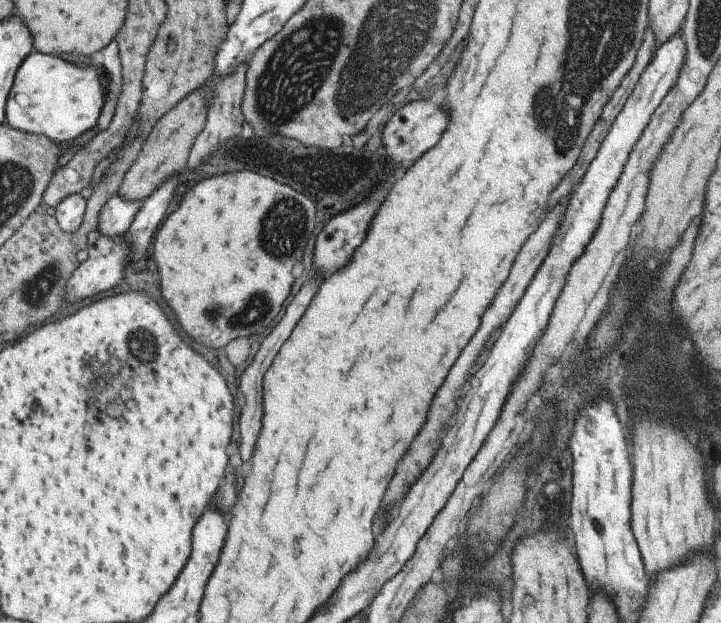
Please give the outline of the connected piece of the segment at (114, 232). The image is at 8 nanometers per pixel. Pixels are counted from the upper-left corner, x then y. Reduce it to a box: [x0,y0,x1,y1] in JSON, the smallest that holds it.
[96,195,142,238]

